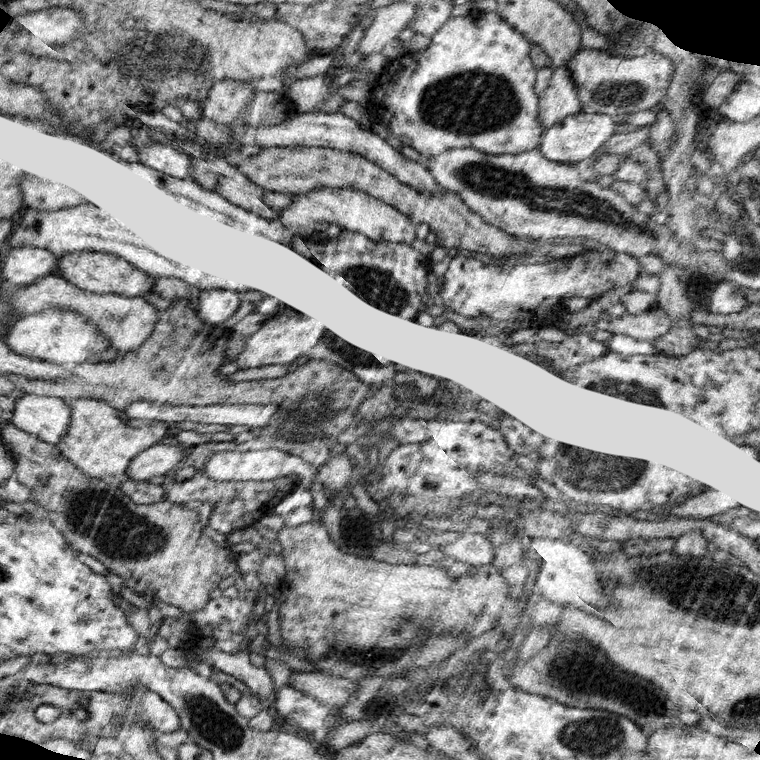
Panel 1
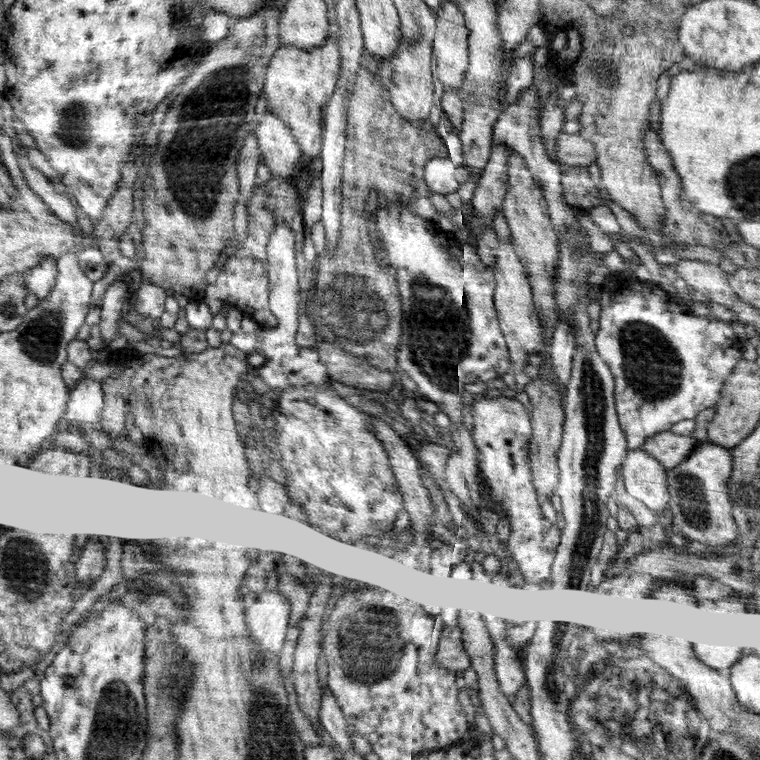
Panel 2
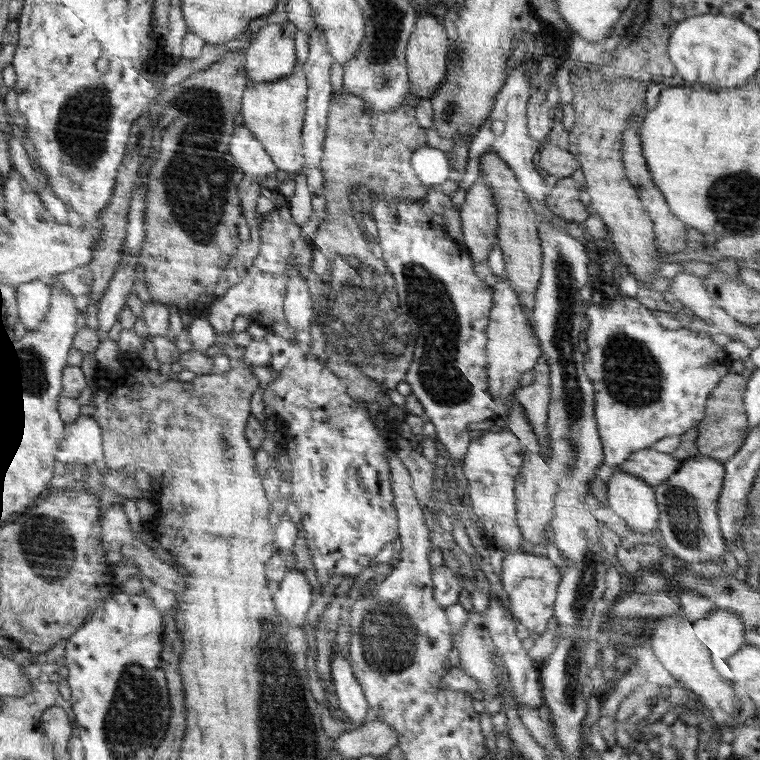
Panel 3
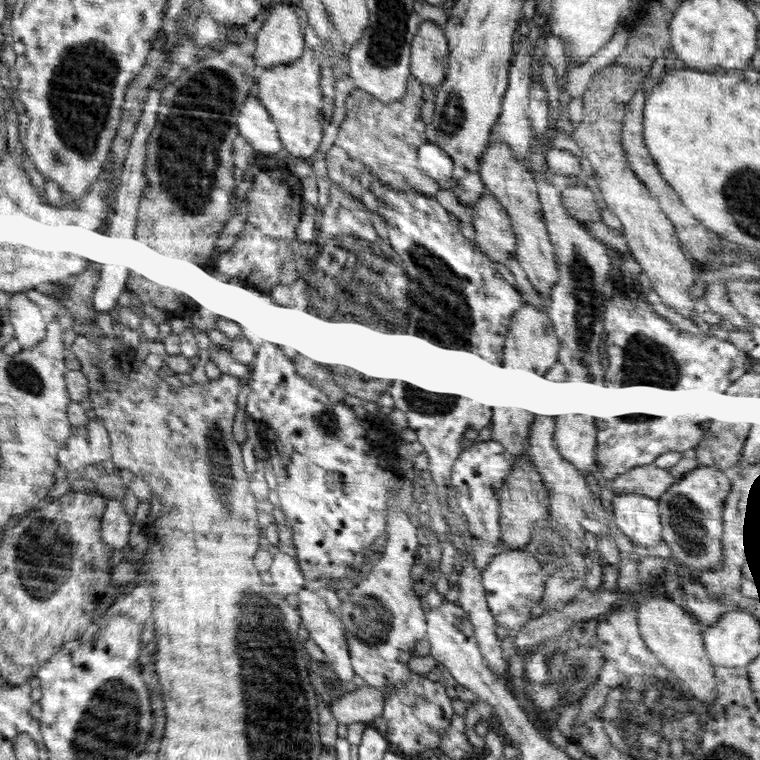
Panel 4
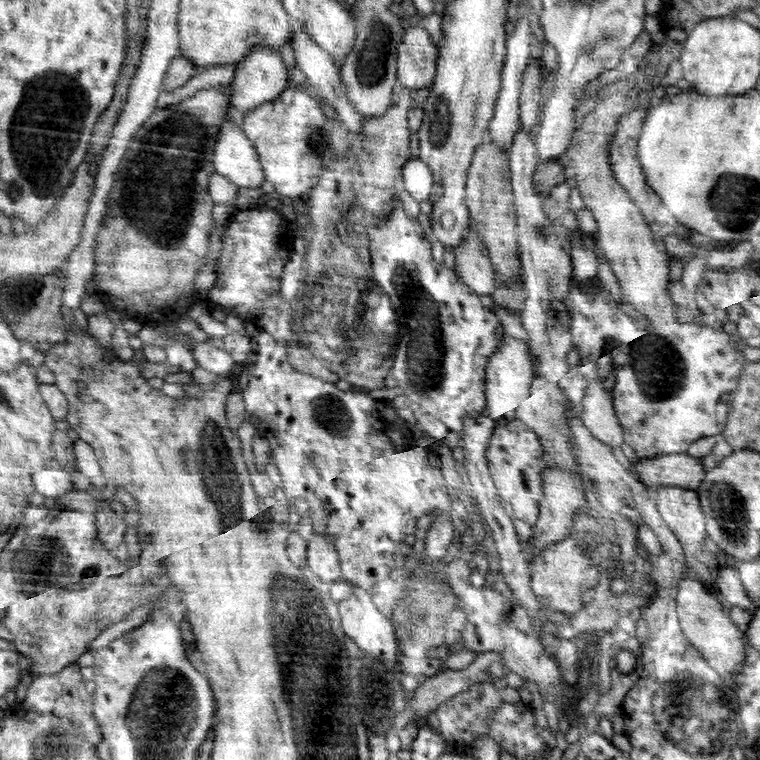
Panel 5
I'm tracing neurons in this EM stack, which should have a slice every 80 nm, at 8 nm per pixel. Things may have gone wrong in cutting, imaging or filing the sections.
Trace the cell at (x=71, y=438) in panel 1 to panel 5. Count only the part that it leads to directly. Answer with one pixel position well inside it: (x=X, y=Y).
(x=294, y=136)

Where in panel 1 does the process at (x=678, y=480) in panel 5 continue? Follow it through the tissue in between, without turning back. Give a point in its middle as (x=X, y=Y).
(x=559, y=100)

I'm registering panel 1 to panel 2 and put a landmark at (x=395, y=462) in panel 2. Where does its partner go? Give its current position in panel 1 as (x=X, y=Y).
(x=442, y=414)

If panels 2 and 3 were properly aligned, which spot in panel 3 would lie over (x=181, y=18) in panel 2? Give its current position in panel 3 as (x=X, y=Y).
(x=163, y=25)

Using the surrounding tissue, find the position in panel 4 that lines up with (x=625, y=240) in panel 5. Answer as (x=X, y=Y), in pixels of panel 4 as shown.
(x=651, y=239)

